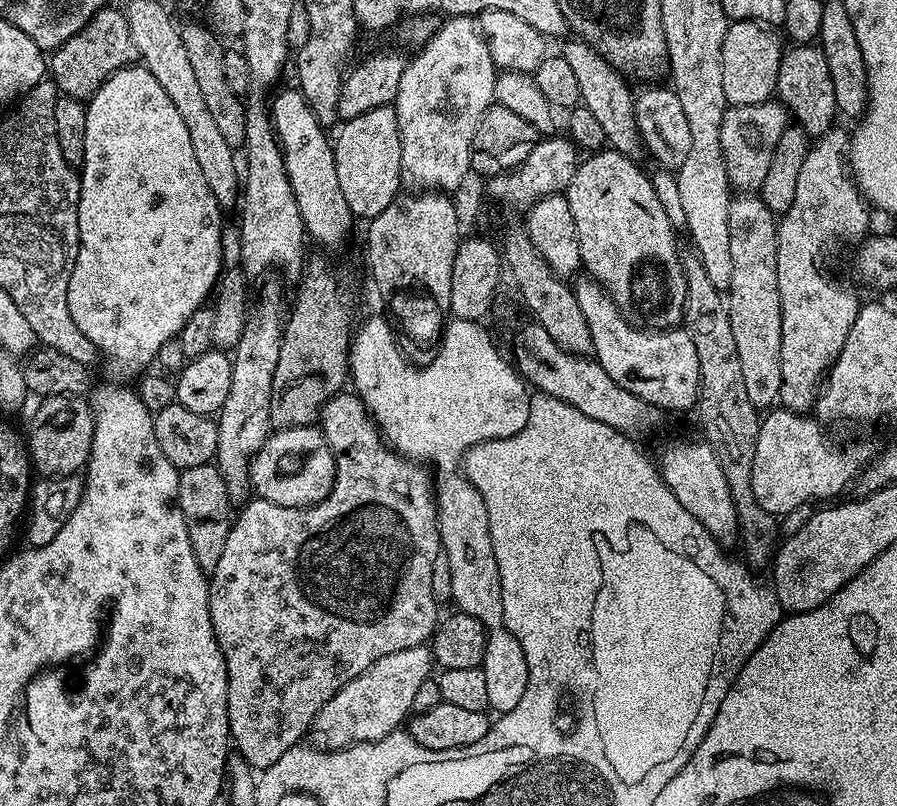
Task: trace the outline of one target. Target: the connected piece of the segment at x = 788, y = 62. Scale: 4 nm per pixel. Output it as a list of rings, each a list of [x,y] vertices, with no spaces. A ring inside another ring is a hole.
[[[793,43],[785,47],[782,62],[778,66],[776,96],[794,117],[795,123],[815,138],[833,127],[837,119],[834,82],[830,82],[830,66],[826,66],[826,54],[815,43]]]

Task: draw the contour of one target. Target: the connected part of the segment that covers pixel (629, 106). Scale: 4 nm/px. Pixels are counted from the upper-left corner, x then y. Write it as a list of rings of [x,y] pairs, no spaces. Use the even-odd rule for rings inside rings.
[[[568,38],[563,44],[562,55],[572,67],[580,87],[580,104],[590,109],[594,113],[594,118],[598,118],[605,141],[615,151],[633,158],[639,157],[640,150],[642,152],[642,139],[636,121],[636,96],[628,89],[629,81],[625,73],[620,72],[610,62],[606,62],[606,58],[598,54],[598,50],[594,50],[582,39]]]

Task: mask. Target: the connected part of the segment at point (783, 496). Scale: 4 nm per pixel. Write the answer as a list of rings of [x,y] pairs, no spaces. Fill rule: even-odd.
[[[783,406],[773,407],[761,419],[758,446],[754,446],[754,478],[752,481],[754,482],[754,494],[759,504],[762,505],[762,510],[770,510],[772,516],[783,518],[803,504],[812,504],[817,502],[816,500],[828,502],[839,497],[836,495],[851,480],[853,483],[859,477],[864,465],[872,459],[874,448],[871,448],[864,440],[856,440],[853,444],[839,444],[836,440],[828,440],[823,426],[825,427],[819,419],[803,412],[791,412],[789,408]]]

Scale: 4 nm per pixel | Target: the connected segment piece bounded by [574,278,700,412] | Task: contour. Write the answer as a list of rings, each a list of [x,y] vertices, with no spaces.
[[[591,278],[579,280],[575,281],[574,291],[578,306],[582,306],[582,314],[586,317],[586,326],[590,326],[594,358],[602,370],[606,370],[614,382],[661,410],[673,408],[680,412],[691,404],[693,407],[700,394],[700,375],[698,350],[694,350],[694,338],[690,338],[688,329],[673,326],[653,330],[637,326],[620,311],[598,281]]]

